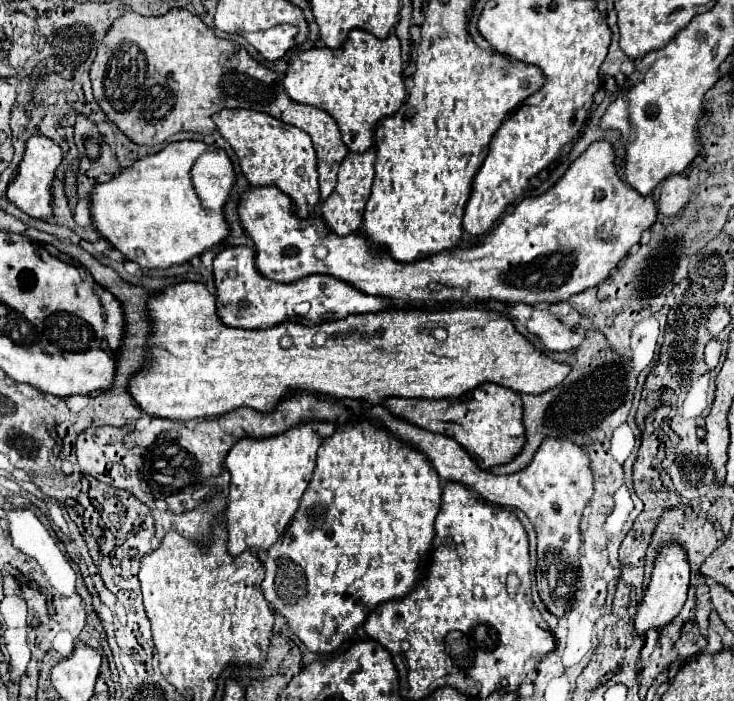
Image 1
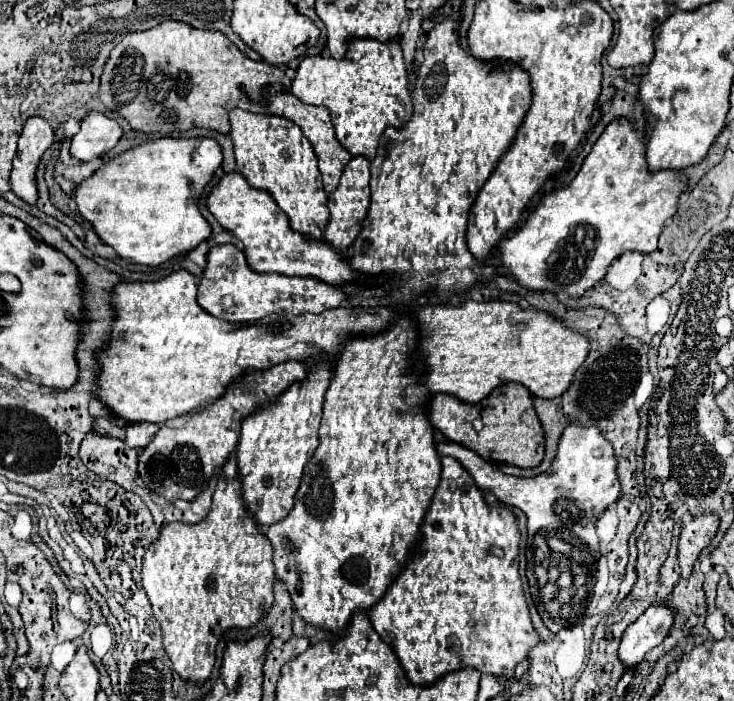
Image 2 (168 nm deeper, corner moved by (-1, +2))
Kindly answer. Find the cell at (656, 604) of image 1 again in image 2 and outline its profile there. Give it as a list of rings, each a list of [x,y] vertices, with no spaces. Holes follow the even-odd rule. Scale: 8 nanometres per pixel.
[[[666,601],[650,605],[626,631],[618,647],[624,665],[636,667],[644,655],[662,643],[674,625],[674,609]]]

